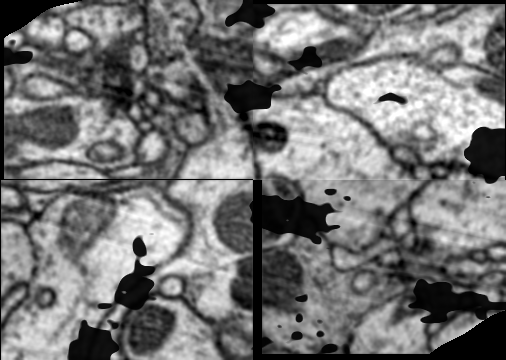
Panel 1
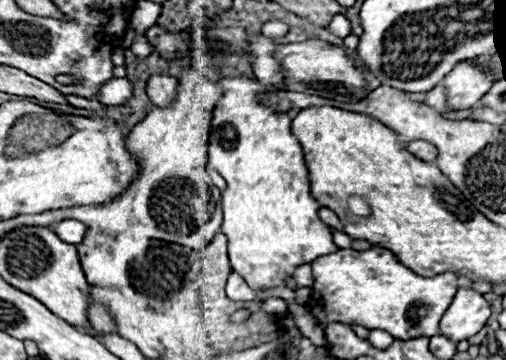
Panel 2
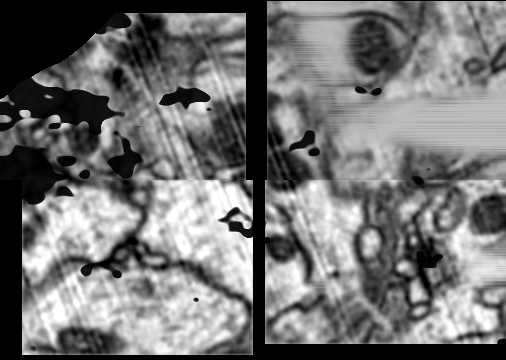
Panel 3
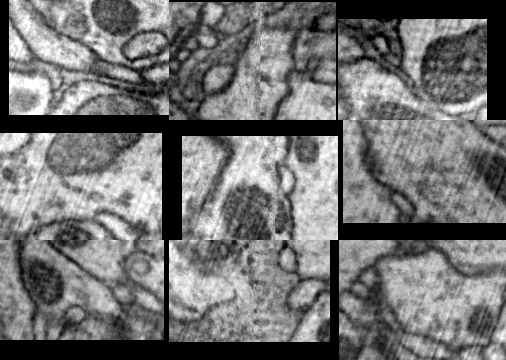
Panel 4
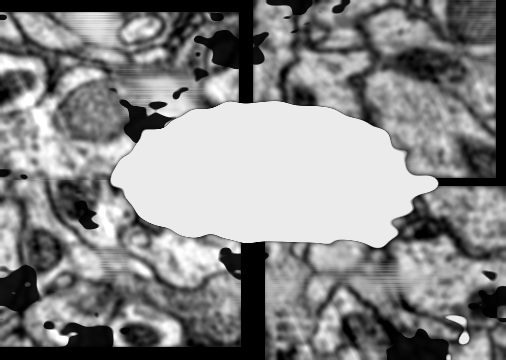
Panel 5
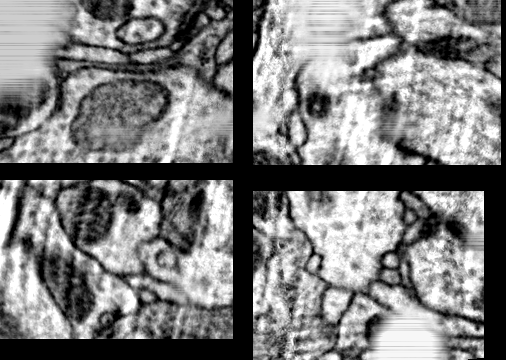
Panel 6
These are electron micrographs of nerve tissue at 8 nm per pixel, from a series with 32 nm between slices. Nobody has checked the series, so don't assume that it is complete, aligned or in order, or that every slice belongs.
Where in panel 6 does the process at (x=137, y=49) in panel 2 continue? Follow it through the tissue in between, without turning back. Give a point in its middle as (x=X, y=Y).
(x=214, y=9)

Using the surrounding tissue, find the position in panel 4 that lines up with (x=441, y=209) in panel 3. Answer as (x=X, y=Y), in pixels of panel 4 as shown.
(x=151, y=53)

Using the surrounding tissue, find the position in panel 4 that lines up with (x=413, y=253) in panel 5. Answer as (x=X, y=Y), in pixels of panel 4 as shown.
(x=405, y=272)

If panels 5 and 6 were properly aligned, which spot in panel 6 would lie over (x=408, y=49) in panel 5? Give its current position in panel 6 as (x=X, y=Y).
(x=429, y=36)

